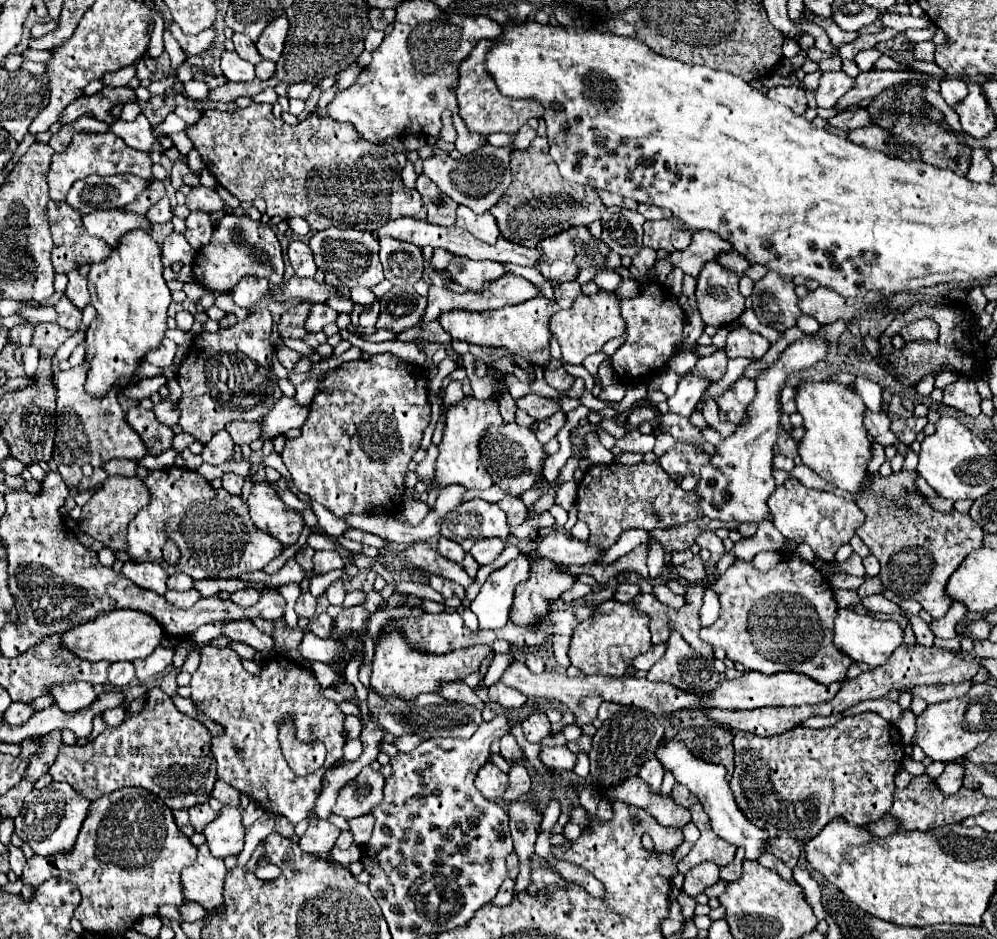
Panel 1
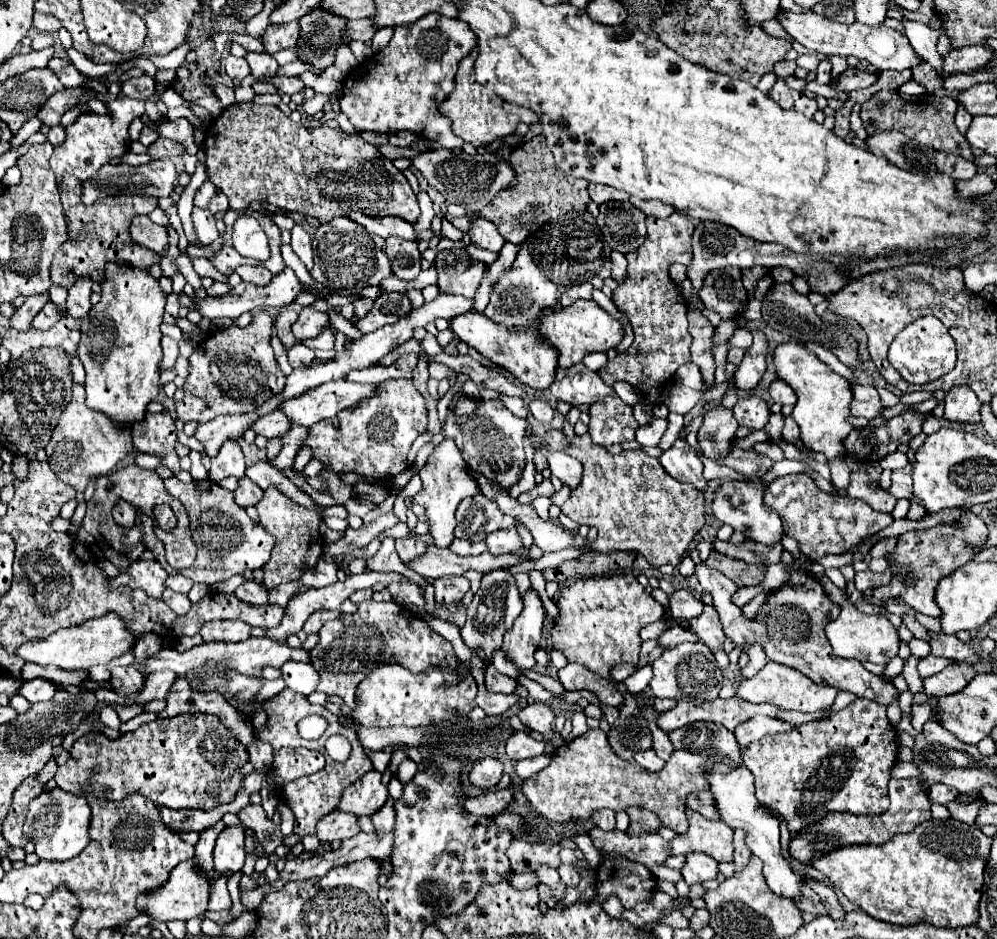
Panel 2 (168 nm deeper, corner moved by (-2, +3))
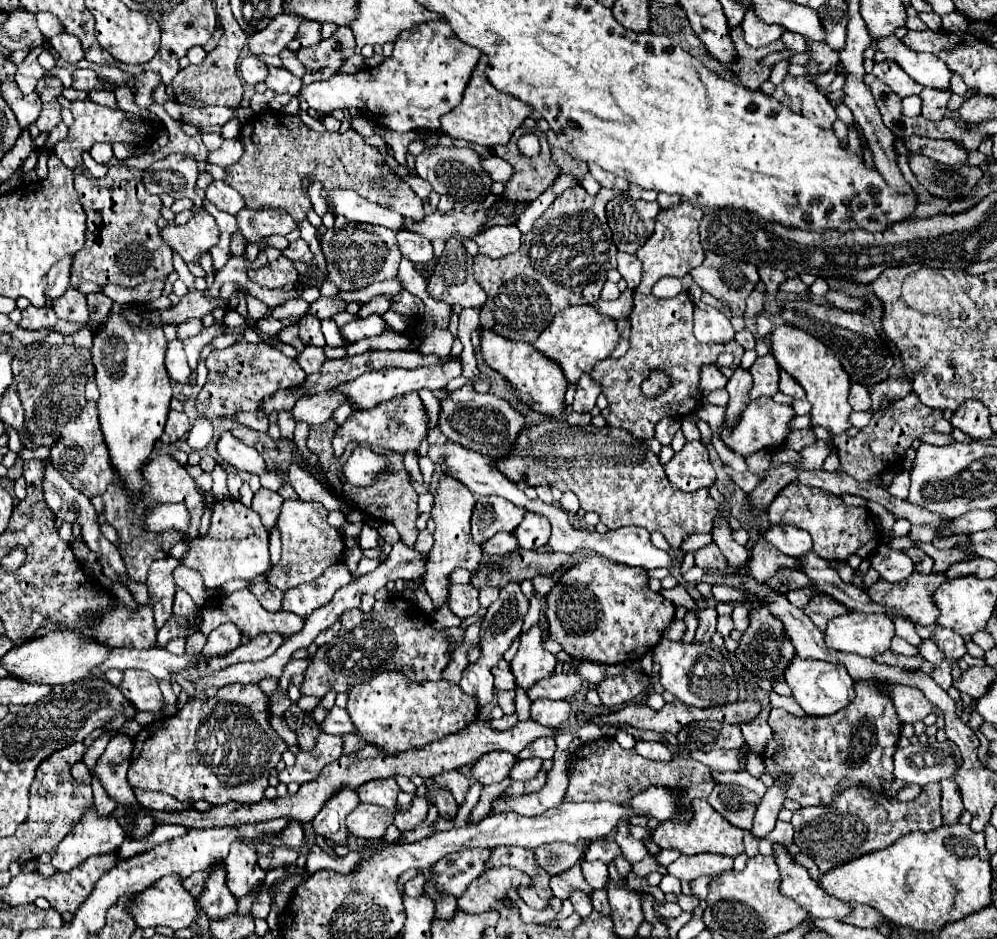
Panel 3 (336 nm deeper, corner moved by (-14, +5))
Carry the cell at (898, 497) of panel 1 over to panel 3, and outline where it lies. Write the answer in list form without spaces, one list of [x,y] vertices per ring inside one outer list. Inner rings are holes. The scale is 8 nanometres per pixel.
[[[914,571],[904,583],[888,583],[880,579],[868,589],[868,595],[882,605],[896,607],[898,611],[906,613],[920,625],[934,625],[936,615],[936,603],[932,603],[934,591],[946,581],[944,573],[920,573]]]

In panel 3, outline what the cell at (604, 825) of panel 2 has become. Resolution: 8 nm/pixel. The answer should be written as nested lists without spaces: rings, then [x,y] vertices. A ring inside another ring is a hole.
[[[618,823],[616,825],[616,843],[620,845],[624,857],[630,861],[630,863],[636,863],[640,859],[644,859],[648,853],[646,853],[646,845],[642,841],[636,841],[632,835],[630,835],[630,823]]]

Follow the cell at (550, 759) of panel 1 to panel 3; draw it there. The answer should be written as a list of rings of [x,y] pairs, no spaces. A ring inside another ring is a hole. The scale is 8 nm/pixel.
[[[522,759],[520,763],[516,763],[510,771],[510,777],[514,781],[528,781],[532,777],[536,777],[536,773],[542,769],[542,761],[540,759]]]

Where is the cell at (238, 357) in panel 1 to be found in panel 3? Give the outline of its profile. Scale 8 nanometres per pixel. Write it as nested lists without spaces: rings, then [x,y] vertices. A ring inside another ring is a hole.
[[[238,341],[222,351],[212,351],[206,359],[208,381],[196,397],[196,411],[206,419],[216,419],[220,415],[230,417],[238,411],[254,413],[266,395],[278,389],[288,389],[300,385],[306,379],[304,369],[294,357],[286,357],[278,347],[268,343],[246,343]]]

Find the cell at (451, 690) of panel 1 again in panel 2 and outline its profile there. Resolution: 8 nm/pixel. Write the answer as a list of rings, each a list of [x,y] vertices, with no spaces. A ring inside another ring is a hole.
[[[484,683],[478,685],[478,697],[476,697],[476,705],[482,707],[486,711],[486,715],[502,715],[504,711],[508,711],[508,707],[512,705],[518,705],[518,695],[514,693],[514,697],[508,699],[508,695],[502,695],[502,693],[490,693],[486,691]]]

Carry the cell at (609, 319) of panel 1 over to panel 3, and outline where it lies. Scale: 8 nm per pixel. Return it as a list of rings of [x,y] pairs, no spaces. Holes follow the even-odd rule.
[[[574,305],[560,311],[552,319],[552,323],[536,339],[534,347],[546,357],[550,357],[552,361],[556,361],[564,369],[564,375],[570,383],[576,383],[582,373],[592,373],[598,361],[610,357],[618,341],[620,341],[620,333],[614,319],[598,313],[598,309],[592,305]]]

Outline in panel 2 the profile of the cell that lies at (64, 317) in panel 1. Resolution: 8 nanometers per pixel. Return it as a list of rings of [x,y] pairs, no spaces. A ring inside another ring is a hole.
[[[46,303],[44,309],[32,319],[32,329],[48,329],[48,327],[52,327],[58,319],[62,319],[62,315],[58,315],[54,303]]]

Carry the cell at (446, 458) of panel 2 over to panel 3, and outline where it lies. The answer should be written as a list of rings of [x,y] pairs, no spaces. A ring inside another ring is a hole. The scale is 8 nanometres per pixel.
[[[442,475],[438,489],[434,493],[434,507],[432,507],[432,519],[436,523],[436,531],[434,531],[434,547],[430,549],[430,557],[428,557],[428,567],[424,573],[424,587],[428,591],[428,595],[432,597],[436,609],[446,603],[446,595],[448,595],[448,573],[456,567],[464,567],[464,569],[476,569],[482,563],[482,551],[480,545],[472,541],[470,535],[470,515],[474,509],[474,495],[472,491],[468,491],[468,487],[464,487],[464,483],[456,483],[456,479],[448,479],[446,475]]]

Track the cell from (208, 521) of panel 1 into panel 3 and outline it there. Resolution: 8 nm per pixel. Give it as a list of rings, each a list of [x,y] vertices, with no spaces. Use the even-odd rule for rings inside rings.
[[[218,499],[212,505],[212,519],[208,533],[192,541],[188,545],[186,555],[180,559],[182,565],[196,569],[202,577],[208,589],[222,587],[226,581],[232,579],[254,579],[270,569],[270,551],[268,551],[268,531],[264,531],[260,517],[246,507],[242,501],[234,499]]]

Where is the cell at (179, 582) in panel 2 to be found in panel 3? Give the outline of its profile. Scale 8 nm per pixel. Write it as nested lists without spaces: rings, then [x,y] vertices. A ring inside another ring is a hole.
[[[178,565],[174,569],[174,581],[180,589],[184,589],[198,603],[198,607],[202,607],[206,603],[206,587],[204,587],[204,581],[198,575],[198,571]]]

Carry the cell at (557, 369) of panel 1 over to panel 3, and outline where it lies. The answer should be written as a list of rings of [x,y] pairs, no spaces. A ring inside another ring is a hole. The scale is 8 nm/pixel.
[[[582,375],[576,381],[576,395],[574,395],[572,409],[576,413],[588,413],[596,405],[598,395],[600,395],[600,383],[596,383],[592,375]]]

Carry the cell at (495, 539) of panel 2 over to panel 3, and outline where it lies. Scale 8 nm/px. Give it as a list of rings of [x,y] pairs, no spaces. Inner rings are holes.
[[[526,513],[524,521],[520,523],[520,527],[516,527],[516,531],[512,531],[512,535],[516,537],[520,549],[540,549],[548,543],[548,519],[536,513]]]

